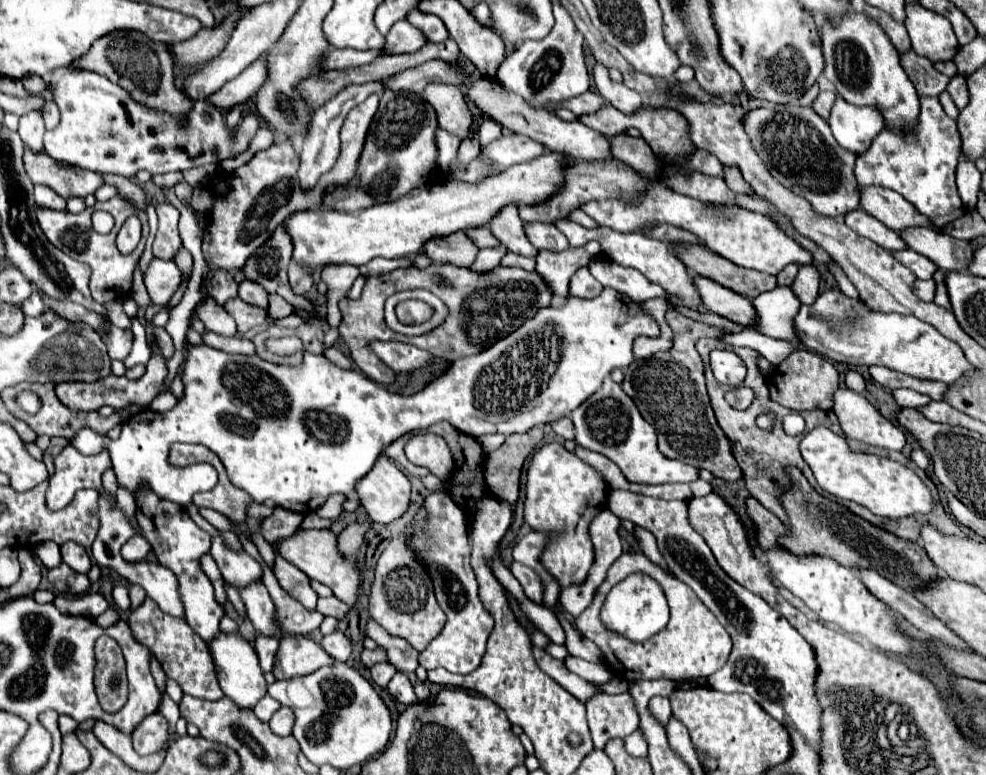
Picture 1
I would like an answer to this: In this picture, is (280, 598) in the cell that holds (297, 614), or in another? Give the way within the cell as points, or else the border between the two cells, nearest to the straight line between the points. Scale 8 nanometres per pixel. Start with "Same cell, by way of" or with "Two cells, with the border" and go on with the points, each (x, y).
Same cell, by way of (290, 603)

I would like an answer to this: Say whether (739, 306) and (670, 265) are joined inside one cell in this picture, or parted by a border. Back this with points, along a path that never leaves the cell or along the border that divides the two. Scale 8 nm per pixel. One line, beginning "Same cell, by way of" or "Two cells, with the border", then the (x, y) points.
Two cells, with the border (693, 275), (692, 278), (695, 287), (699, 292), (702, 304), (706, 307), (706, 310)

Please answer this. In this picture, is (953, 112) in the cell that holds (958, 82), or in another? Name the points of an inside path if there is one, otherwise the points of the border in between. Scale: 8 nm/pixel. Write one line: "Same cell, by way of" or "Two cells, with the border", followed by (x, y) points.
Two cells, with the border (947, 90), (949, 92), (949, 95), (951, 95), (951, 99), (953, 99), (953, 101), (955, 102), (957, 109), (960, 110)

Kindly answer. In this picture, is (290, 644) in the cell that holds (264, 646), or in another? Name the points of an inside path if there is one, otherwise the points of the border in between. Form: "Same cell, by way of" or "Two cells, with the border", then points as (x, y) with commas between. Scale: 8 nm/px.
Two cells, with the border (272, 671), (274, 665), (274, 656), (280, 645), (280, 638)

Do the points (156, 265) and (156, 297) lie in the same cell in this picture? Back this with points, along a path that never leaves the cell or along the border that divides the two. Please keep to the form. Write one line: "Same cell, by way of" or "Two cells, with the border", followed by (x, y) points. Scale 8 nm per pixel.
Same cell, by way of (155, 281)

